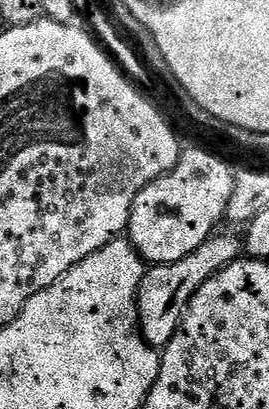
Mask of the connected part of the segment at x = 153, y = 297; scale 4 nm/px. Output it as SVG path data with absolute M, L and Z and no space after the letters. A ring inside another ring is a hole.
M212 234L205 243L197 246L197 250L193 250L193 254L181 258L181 262L156 264L144 271L137 303L141 309L141 331L152 348L163 349L171 341L173 334L177 334L181 318L199 287L213 278L213 274L225 270L225 266L240 259L245 248L244 241L240 237L238 240L235 236L219 235Z

